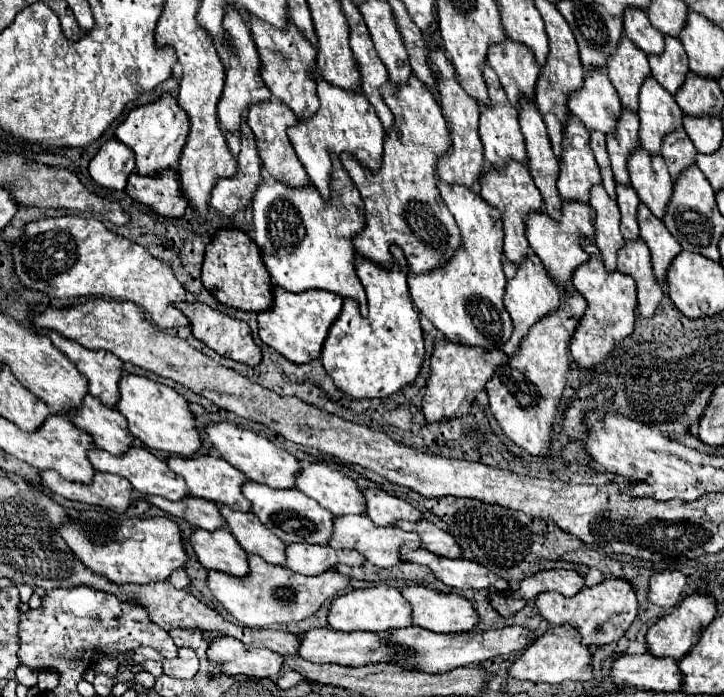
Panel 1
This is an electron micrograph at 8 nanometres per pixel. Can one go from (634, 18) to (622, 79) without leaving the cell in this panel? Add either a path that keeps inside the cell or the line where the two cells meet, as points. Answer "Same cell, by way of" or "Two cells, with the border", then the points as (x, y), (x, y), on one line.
Two cells, with the border (624, 36), (627, 36), (637, 47), (639, 47), (639, 49), (641, 49), (641, 51), (644, 51), (648, 56)

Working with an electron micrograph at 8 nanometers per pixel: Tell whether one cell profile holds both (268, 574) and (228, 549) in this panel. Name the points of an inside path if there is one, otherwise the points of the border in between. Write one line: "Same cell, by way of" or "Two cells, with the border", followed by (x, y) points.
Two cells, with the border (208, 570), (217, 570), (234, 575), (235, 577), (244, 577), (249, 572), (248, 554)

